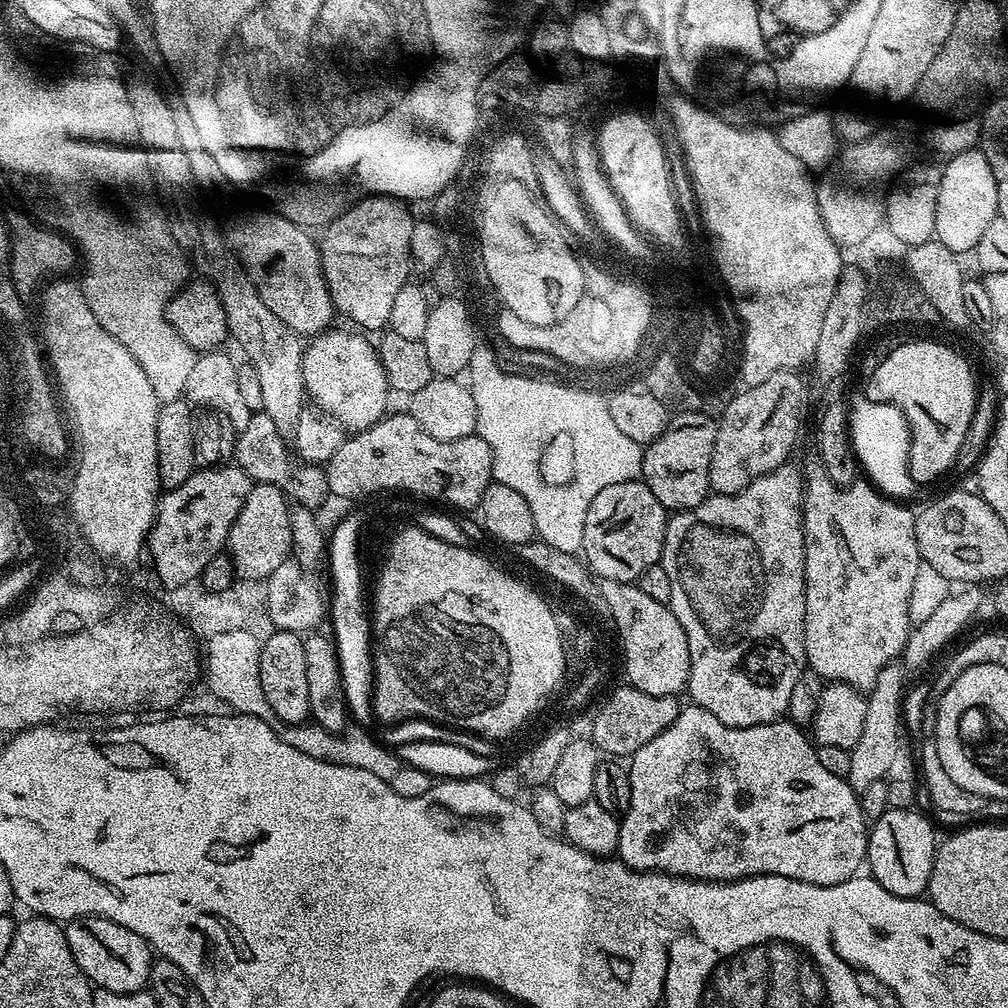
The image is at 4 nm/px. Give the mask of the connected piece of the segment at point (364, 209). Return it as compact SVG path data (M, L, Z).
M364 198L361 204L353 203L351 207L340 213L335 220L331 221L323 229L324 241L321 239L319 241L318 247L320 250L320 261L322 262L322 270L324 271L324 277L328 283L328 289L332 295L332 306L337 313L340 312L348 320L353 320L355 327L360 330L368 330L364 328L380 328L383 329L388 323L390 318L390 309L394 303L394 294L398 294L398 290L402 290L402 286L409 283L410 276L408 276L408 268L410 269L410 261L412 255L410 254L410 230L414 223L413 217L408 217L406 213L403 212L401 205L397 203L395 199L392 198Z

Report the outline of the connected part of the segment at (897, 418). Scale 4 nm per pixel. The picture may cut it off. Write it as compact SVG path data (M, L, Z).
M861 396L850 406L849 435L859 465L863 471L865 468L870 476L869 481L883 495L904 500L904 497L916 490L908 466L911 436L904 416L896 407L892 404L876 403L867 396Z

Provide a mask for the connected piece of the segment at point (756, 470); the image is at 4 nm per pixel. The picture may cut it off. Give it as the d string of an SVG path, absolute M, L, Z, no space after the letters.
M801 373L770 374L766 382L745 387L718 416L714 454L710 458L710 489L717 496L733 496L750 482L789 463L796 435L800 432L800 403L804 400Z

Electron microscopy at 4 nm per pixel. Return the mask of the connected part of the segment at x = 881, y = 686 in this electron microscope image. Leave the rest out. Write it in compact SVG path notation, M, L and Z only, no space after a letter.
M890 663L880 671L878 682L874 682L871 692L867 693L866 723L862 729L862 738L858 738L858 746L850 749L850 774L846 778L857 794L889 775L891 763L902 747L902 740L896 730L899 730L902 722L902 693L906 688L904 678L906 671L903 663Z

